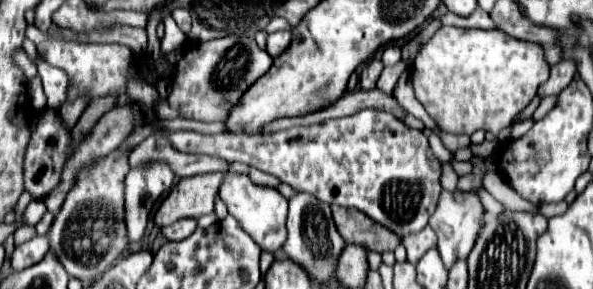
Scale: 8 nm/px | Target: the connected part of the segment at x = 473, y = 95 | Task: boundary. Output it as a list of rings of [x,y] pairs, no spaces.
[[[443,25],[415,55],[411,69],[411,83],[415,97],[421,101],[425,111],[435,119],[437,127],[449,133],[491,131],[499,133],[505,129],[515,115],[519,115],[531,99],[537,95],[537,87],[549,77],[549,63],[543,47],[537,43],[517,41],[499,29],[459,29]]]

